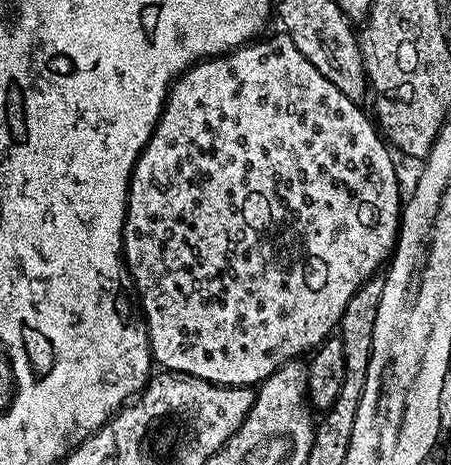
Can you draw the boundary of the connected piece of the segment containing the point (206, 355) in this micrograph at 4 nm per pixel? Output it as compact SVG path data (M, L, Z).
M280 35L280 37L273 38L272 41L263 40L259 39L254 43L240 45L238 49L233 49L231 52L217 57L196 61L194 65L184 69L176 76L167 90L167 101L163 104L163 113L159 117L157 127L153 131L149 143L144 147L143 154L137 159L135 170L131 173L131 186L127 188L127 218L123 224L123 260L127 267L130 284L137 294L137 305L141 310L143 324L147 327L147 338L151 344L154 364L160 370L193 375L197 379L205 379L214 385L258 386L270 373L276 373L287 361L302 358L322 345L328 337L336 332L341 315L345 311L345 303L349 303L349 299L353 299L353 291L357 291L357 287L361 287L361 283L376 276L388 264L391 254L395 251L395 242L399 239L401 224L399 177L395 174L395 161L391 158L392 150L389 148L388 142L381 136L376 122L368 114L367 118L359 110L360 106L356 102L349 100L341 91L337 91L337 87L333 87L333 83L329 83L329 79L325 79L325 75L321 75L321 71L317 71L317 67L313 67L313 63L309 63L309 59L305 59L305 55L301 55L301 51L297 51L291 37Z

